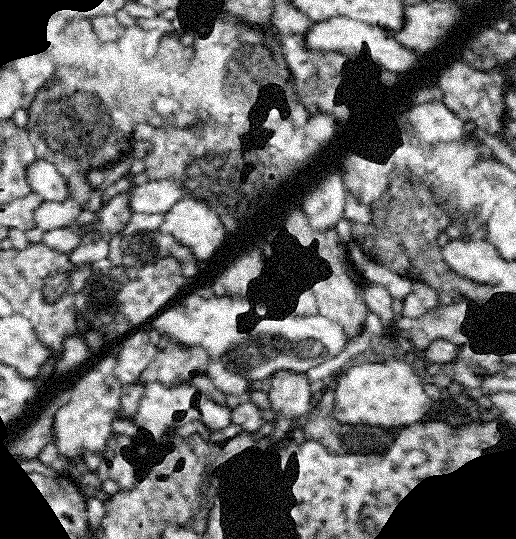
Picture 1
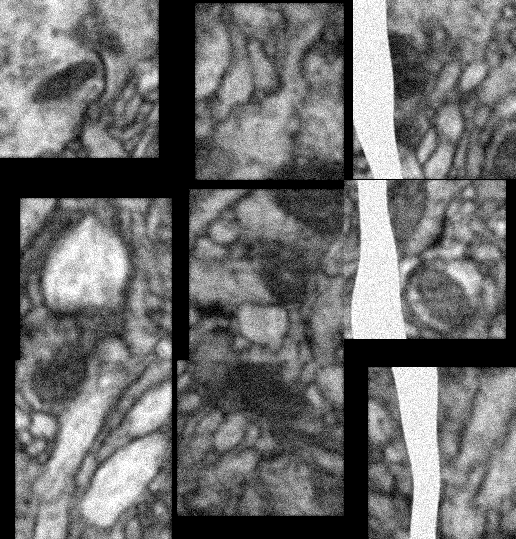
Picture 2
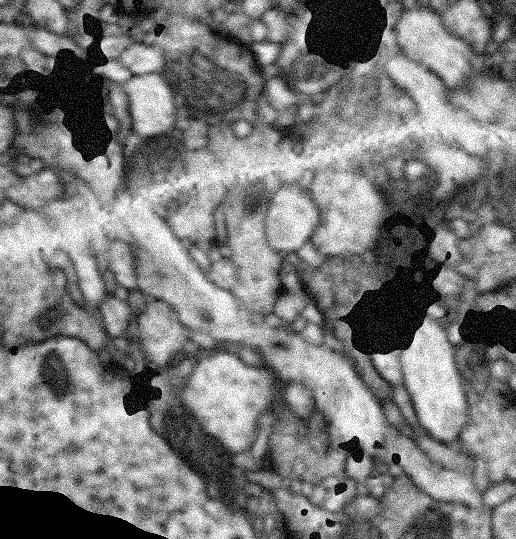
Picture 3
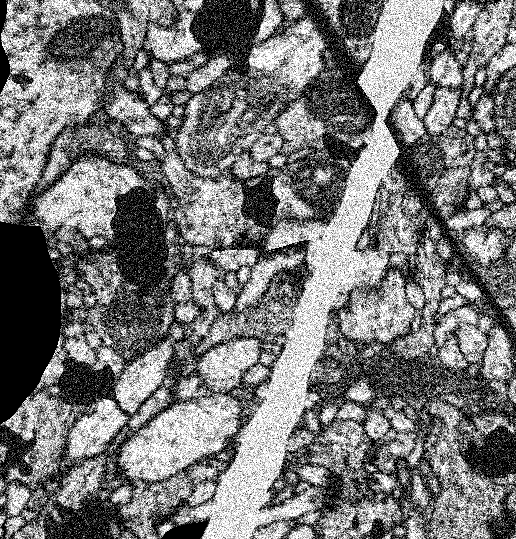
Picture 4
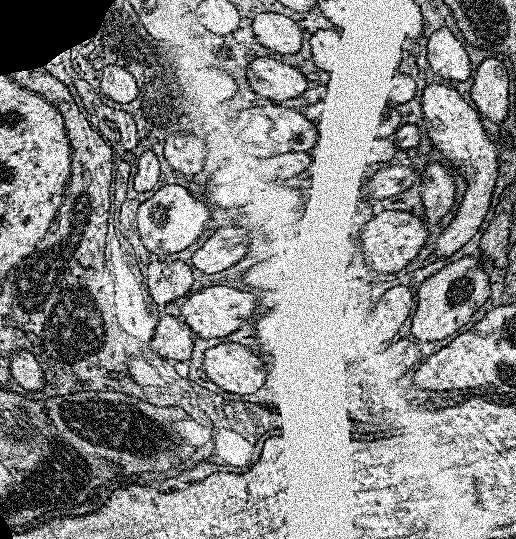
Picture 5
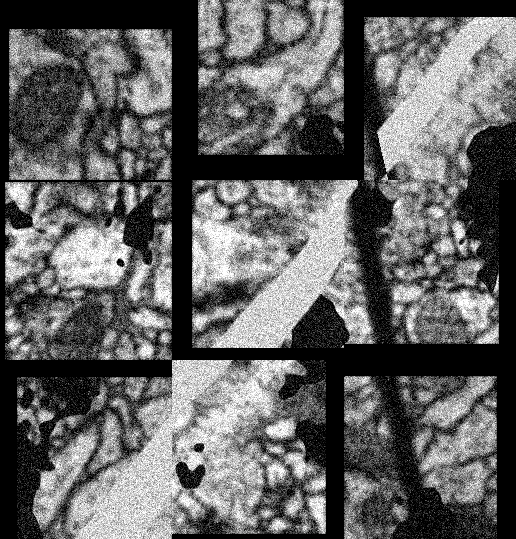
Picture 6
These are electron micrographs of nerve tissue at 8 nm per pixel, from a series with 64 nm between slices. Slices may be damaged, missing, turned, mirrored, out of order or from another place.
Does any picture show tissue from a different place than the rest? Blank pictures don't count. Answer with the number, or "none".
5

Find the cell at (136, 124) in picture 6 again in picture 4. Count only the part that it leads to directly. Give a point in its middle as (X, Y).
(159, 69)

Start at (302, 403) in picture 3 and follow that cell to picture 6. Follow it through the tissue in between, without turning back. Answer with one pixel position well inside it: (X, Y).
(109, 340)

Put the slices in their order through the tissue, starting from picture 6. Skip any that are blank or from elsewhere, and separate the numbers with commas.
6, 4, 2, 1, 3

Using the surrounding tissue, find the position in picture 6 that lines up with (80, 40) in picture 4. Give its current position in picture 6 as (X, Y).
(47, 106)

